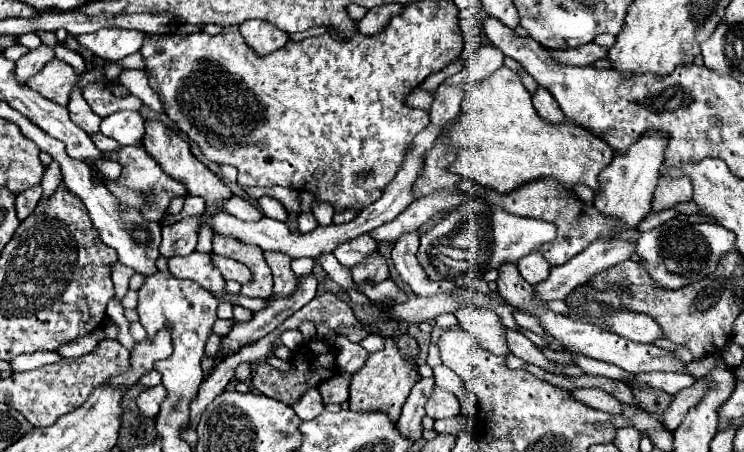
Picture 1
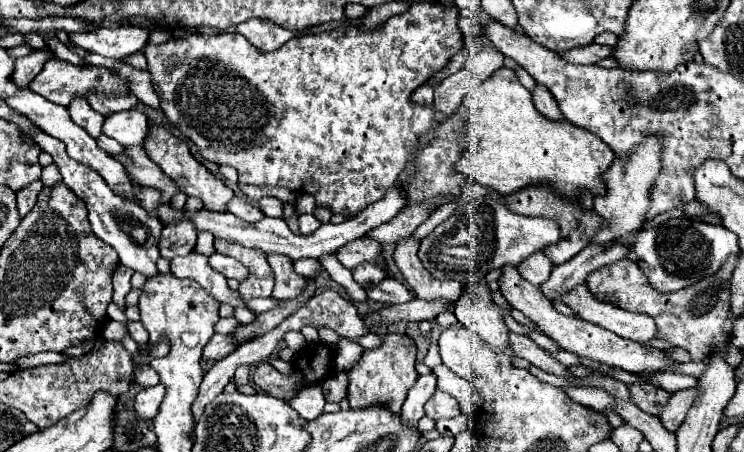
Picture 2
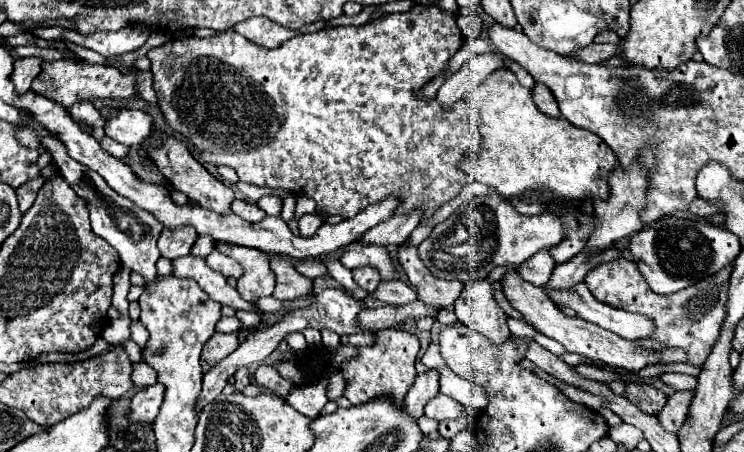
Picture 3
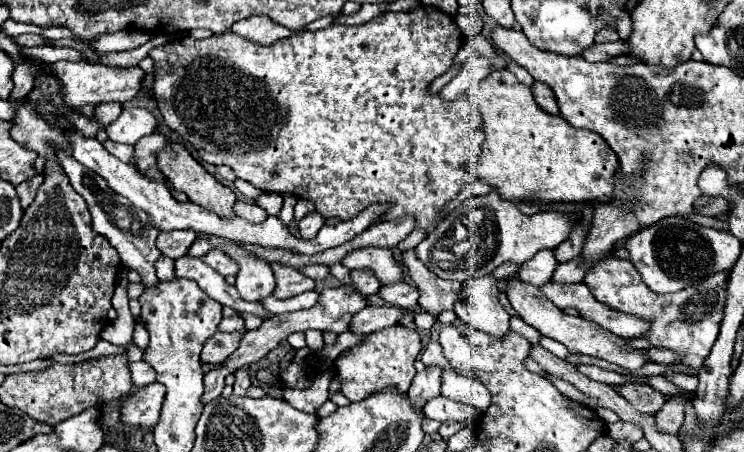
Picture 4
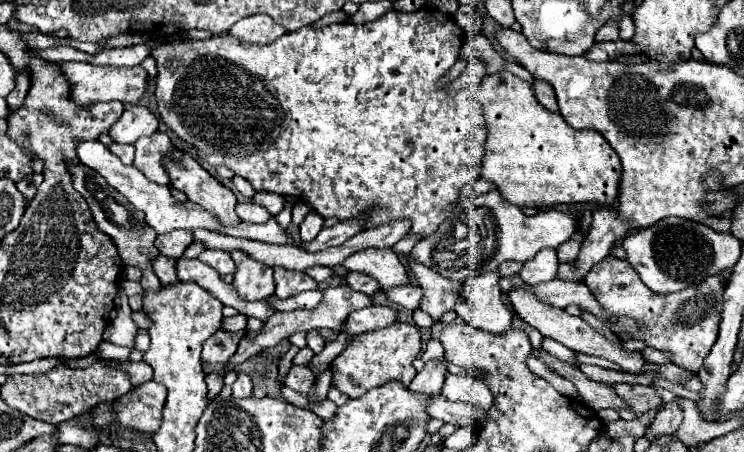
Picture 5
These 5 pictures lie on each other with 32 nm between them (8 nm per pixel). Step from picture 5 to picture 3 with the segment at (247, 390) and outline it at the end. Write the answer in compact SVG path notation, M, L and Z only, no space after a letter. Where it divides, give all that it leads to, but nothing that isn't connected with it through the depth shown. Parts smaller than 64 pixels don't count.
M240 368L240 370L236 370L234 378L236 378L234 388L236 388L236 392L238 392L238 394L242 394L242 390L250 384L250 370L248 370L248 368Z

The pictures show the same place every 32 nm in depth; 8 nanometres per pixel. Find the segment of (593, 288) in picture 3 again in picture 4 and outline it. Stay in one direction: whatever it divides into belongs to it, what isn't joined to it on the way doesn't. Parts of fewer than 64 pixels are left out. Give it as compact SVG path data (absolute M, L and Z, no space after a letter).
M604 258L596 262L584 278L584 284L590 288L594 298L608 306L614 312L624 312L638 316L642 320L648 320L650 330L644 334L644 338L654 346L654 348L668 348L680 354L680 364L698 370L704 362L704 358L710 354L712 344L718 338L718 328L722 320L722 310L724 310L724 292L728 286L728 274L720 272L704 280L704 290L698 286L684 288L678 294L668 294L660 296L654 294L642 280L636 268L628 260L620 258Z

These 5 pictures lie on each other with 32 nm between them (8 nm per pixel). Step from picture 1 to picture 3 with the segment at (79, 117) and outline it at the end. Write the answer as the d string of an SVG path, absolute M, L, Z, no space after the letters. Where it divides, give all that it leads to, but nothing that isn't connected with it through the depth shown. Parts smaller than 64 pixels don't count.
M80 102L80 104L74 104L70 108L70 114L76 122L84 122L92 128L92 136L96 138L97 141L101 141L106 134L104 134L104 129L102 128L102 123L104 119L100 116L100 113L92 102Z

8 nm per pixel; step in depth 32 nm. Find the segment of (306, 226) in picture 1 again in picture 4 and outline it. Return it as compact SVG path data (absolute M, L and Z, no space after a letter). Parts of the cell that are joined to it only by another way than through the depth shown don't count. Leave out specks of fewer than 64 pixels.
M310 212L300 220L298 226L300 226L300 236L304 240L312 240L318 234L318 230L324 226L324 218L318 212Z

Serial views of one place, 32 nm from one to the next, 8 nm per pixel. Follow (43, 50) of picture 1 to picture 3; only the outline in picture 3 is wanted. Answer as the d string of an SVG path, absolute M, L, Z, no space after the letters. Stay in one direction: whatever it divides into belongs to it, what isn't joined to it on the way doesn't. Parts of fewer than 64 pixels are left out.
M16 58L12 82L16 86L16 94L24 94L32 90L32 80L42 72L42 58Z

